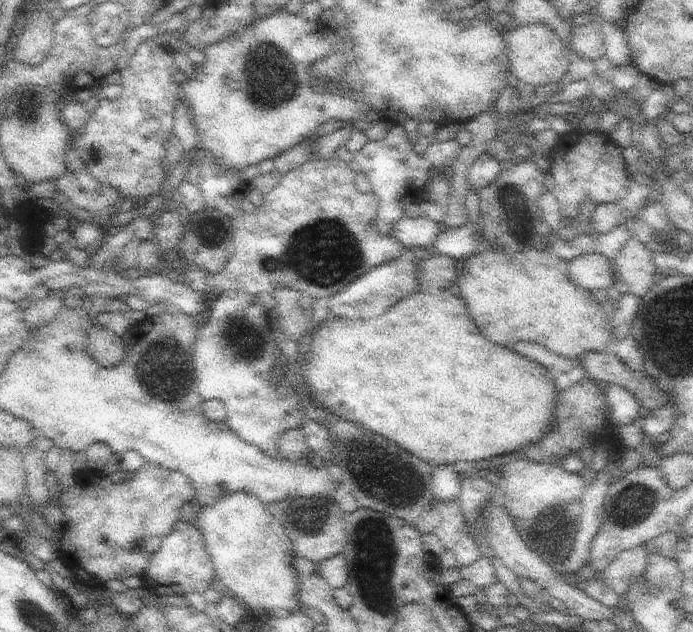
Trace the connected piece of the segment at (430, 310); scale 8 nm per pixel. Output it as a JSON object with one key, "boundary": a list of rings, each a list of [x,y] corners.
{"boundary":[[[433,290],[433,292],[413,292],[405,298],[401,298],[395,306],[387,308],[387,312],[379,314],[377,318],[355,318],[355,316],[335,316],[335,318],[327,318],[325,322],[321,322],[315,330],[309,332],[311,342],[309,342],[309,350],[305,352],[305,358],[299,358],[299,370],[301,376],[307,384],[307,390],[311,394],[311,400],[307,400],[307,408],[309,410],[329,410],[335,416],[343,418],[343,420],[351,420],[351,422],[359,422],[365,428],[385,436],[387,440],[395,442],[399,448],[403,448],[409,454],[415,454],[417,458],[421,458],[423,462],[431,462],[435,466],[463,466],[467,462],[459,462],[459,460],[471,460],[471,462],[479,462],[479,460],[489,460],[493,456],[501,456],[501,454],[513,454],[513,452],[521,452],[521,444],[529,444],[529,442],[539,442],[543,436],[551,434],[553,426],[555,426],[555,406],[557,406],[557,394],[559,390],[555,388],[555,382],[551,380],[551,372],[547,372],[541,364],[527,360],[515,352],[511,352],[505,346],[497,346],[493,342],[489,342],[479,328],[473,324],[473,320],[467,314],[467,308],[463,304],[463,300],[455,294],[455,290]]]}

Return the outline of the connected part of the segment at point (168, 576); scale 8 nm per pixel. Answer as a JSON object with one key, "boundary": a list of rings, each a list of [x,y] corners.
{"boundary":[[[181,520],[175,522],[173,532],[167,534],[167,538],[163,538],[161,546],[155,552],[151,552],[147,568],[141,576],[143,588],[147,588],[155,598],[173,596],[173,594],[177,594],[177,596],[185,596],[185,594],[203,596],[215,580],[217,580],[217,576],[213,572],[211,558],[205,552],[205,544],[203,544],[199,530],[193,526],[193,522],[181,522]]]}

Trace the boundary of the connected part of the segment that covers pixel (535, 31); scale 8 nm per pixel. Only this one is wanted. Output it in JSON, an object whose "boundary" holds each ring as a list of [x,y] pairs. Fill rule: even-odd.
{"boundary":[[[525,24],[525,26],[511,26],[505,32],[505,46],[507,46],[507,60],[509,60],[509,72],[513,84],[525,84],[525,86],[545,86],[561,82],[569,72],[569,60],[563,50],[561,40],[557,34],[545,26],[545,24]]]}

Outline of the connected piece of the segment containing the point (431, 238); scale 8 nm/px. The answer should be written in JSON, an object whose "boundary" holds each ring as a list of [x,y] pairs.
{"boundary":[[[405,214],[395,222],[391,238],[399,240],[405,248],[425,248],[433,252],[433,242],[439,240],[441,228],[435,216],[425,218],[407,218]]]}

